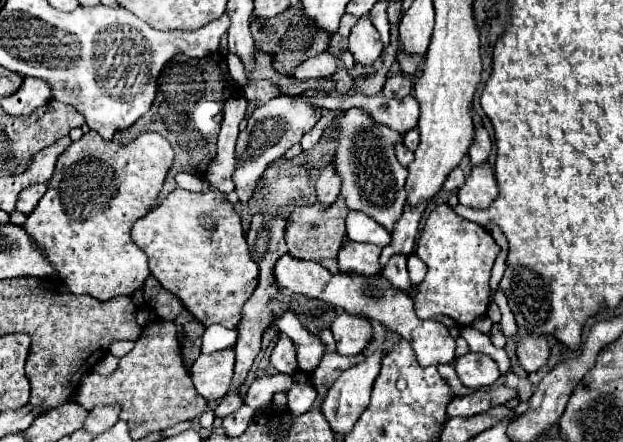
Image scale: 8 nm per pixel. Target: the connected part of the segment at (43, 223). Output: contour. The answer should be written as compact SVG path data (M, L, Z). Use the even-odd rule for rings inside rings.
M90 131L88 135L82 135L78 141L72 141L70 147L58 157L54 175L48 181L48 191L38 201L36 209L26 217L24 229L44 249L46 257L54 263L60 279L68 285L72 293L92 295L100 301L108 301L118 295L132 295L136 289L142 287L144 279L150 275L148 259L132 243L130 229L140 217L144 217L154 207L156 197L162 189L162 183L172 167L172 161L174 161L174 151L168 139L156 131L148 131L148 133L144 131L128 145L104 141L94 131ZM96 187L132 187L132 189L124 189L124 195L120 189L120 193L114 195L112 199L108 195L110 191L106 191L106 199L102 201L104 205L98 207L94 197ZM140 187L148 187L148 203L144 201L144 205L142 205L142 197L146 195Z

